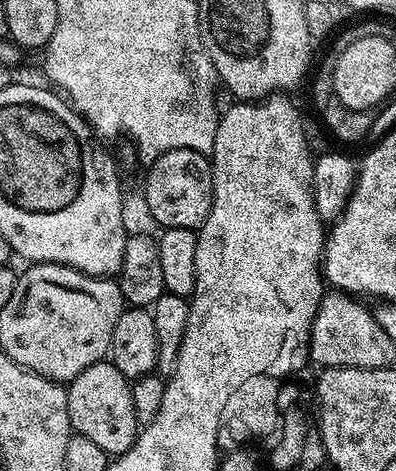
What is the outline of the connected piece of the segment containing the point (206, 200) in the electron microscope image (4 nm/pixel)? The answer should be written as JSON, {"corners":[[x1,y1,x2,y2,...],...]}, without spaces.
{"corners":[[174,148,164,152,149,165,150,173,146,176,146,208,156,223,167,228,201,228,208,218,208,210,212,206,212,164,201,152,193,152,190,148]]}

